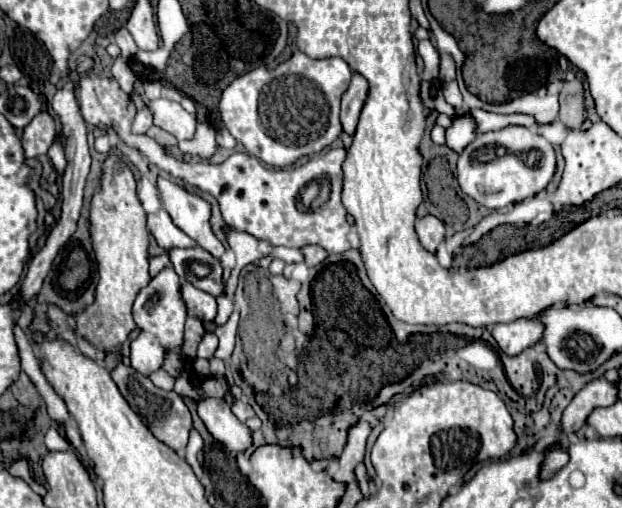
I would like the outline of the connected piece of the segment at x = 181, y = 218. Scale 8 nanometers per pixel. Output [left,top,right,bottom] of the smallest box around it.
[158,177,226,259]

